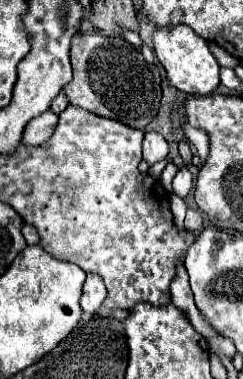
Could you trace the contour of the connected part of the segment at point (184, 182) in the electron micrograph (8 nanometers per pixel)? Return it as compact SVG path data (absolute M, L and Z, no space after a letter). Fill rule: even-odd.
M182 167L174 177L174 193L180 197L186 197L190 189L192 189L192 173L186 167Z

